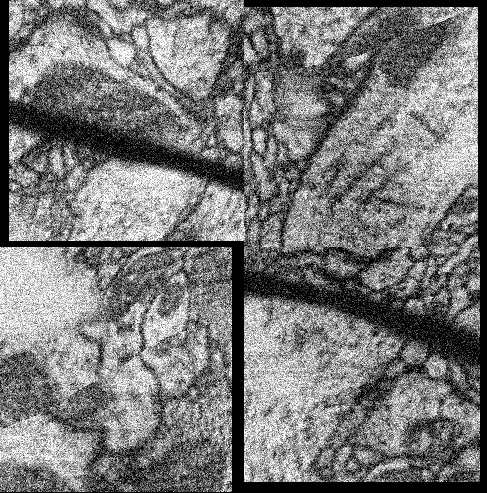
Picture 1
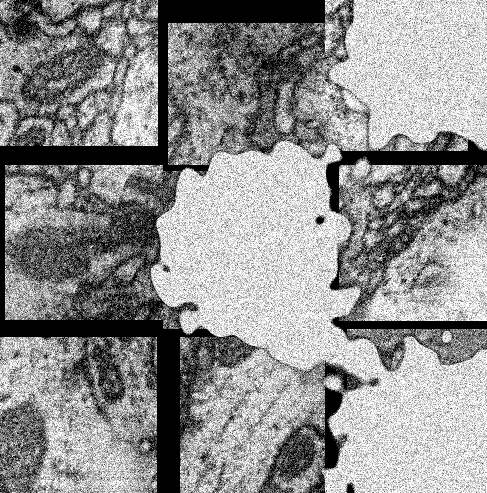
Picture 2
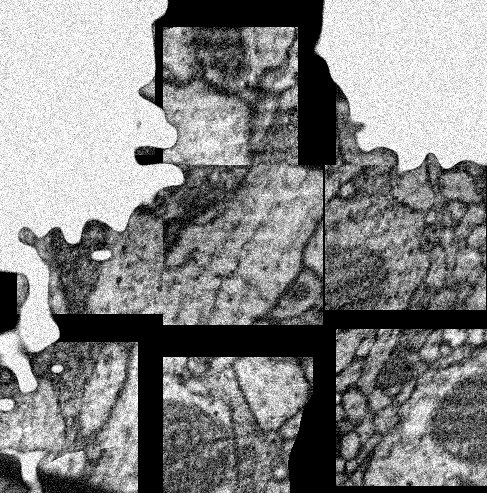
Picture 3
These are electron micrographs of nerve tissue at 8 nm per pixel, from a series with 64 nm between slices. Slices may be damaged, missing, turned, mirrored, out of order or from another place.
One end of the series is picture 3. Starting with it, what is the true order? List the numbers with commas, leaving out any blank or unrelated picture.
3, 1, 2

